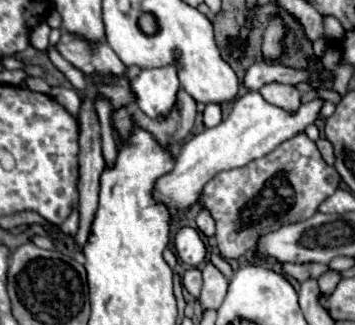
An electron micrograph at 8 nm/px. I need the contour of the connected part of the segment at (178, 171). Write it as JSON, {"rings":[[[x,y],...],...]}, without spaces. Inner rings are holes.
{"rings":[[[257,91],[245,93],[233,103],[227,119],[223,119],[217,127],[205,129],[183,145],[181,153],[175,157],[175,167],[155,181],[153,199],[165,205],[169,211],[187,213],[193,205],[199,203],[203,187],[209,179],[213,179],[213,175],[225,169],[243,167],[245,163],[271,153],[283,141],[303,133],[309,125],[317,121],[323,103],[325,101],[321,97],[315,97],[313,101],[301,103],[295,113],[289,113],[277,105],[267,103]]]}

